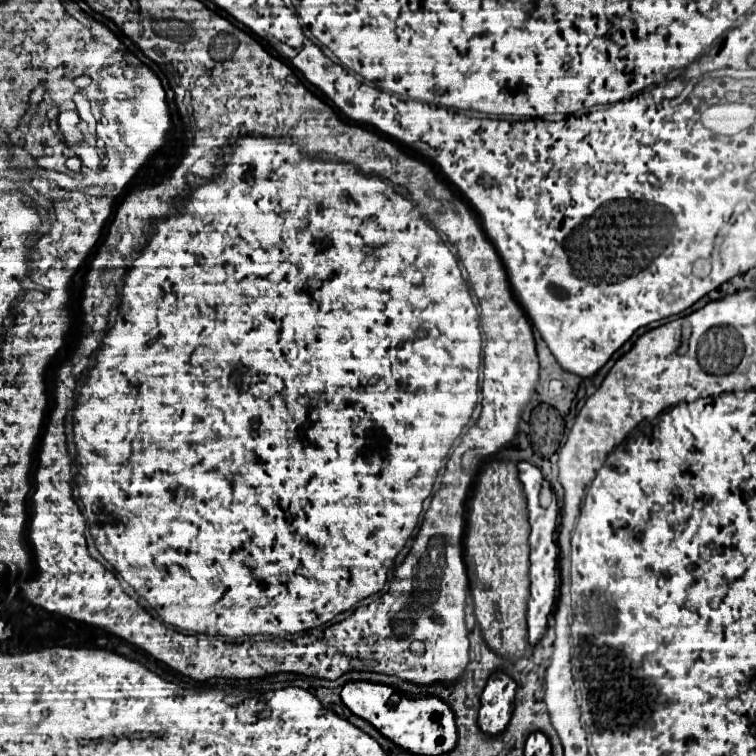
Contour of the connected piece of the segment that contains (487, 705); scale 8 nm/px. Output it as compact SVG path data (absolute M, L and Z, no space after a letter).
M496 672L490 676L482 692L482 706L478 716L478 726L486 736L496 738L506 730L514 712L514 694L516 682L508 674Z

